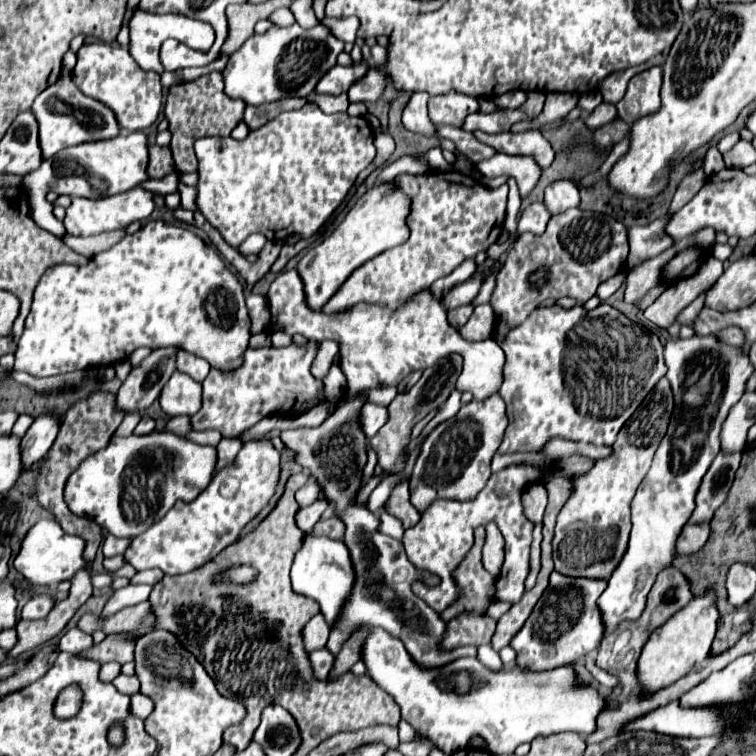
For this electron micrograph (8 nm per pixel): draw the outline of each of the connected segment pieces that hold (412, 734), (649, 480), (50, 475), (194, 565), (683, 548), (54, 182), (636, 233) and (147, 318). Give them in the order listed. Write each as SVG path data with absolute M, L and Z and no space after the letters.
M404 719L399 722L398 733L401 742L411 742L419 738L419 733Z
M713 335L691 339L675 339L665 345L667 379L675 395L675 409L669 423L667 437L663 437L651 469L637 489L631 503L631 539L619 569L613 571L607 589L597 599L605 637L611 635L619 623L635 621L647 605L647 593L653 587L657 573L671 565L675 557L675 539L695 509L695 493L707 473L711 461L719 453L719 431L731 405L745 393L745 383L753 375L749 357L717 341Z
M95 393L87 401L81 401L73 409L67 411L67 423L61 425L59 435L57 435L47 459L43 463L39 463L39 467L41 467L41 473L39 473L39 479L37 479L37 499L39 499L39 503L45 509L53 511L53 515L57 517L57 521L63 527L65 533L79 535L87 541L85 555L87 555L89 561L95 559L95 551L101 545L103 531L89 517L75 517L75 513L71 513L71 509L67 509L67 503L63 501L63 489L65 489L67 477L79 467L79 461L85 461L87 457L91 457L91 453L101 451L101 449L107 447L111 435L115 433L115 429L119 427L121 421L123 421L123 413L115 413L115 395Z
M269 441L245 443L243 449L237 453L237 457L229 465L219 469L219 473L213 477L209 487L203 493L199 493L199 497L195 501L191 501L191 503L177 501L163 519L159 519L155 525L151 525L151 529L147 529L139 537L135 537L131 541L131 547L125 551L125 559L137 571L159 567L167 575L179 575L179 573L189 573L191 569L199 569L201 565L205 565L207 561L217 557L225 547L235 543L239 539L239 533L243 531L243 527L247 523L251 523L267 507L271 497L275 495L279 475L281 475L281 453L273 447L273 443L269 443Z
M685 525L685 529L679 535L677 541L677 553L687 555L687 553L697 553L703 543L706 543L711 534L709 525Z
M143 131L117 135L105 141L91 141L91 143L75 145L71 149L61 149L55 157L45 159L39 169L25 175L25 187L29 195L33 221L39 227L47 229L49 233L63 237L63 233L66 233L65 227L61 221L55 219L53 205L45 201L45 195L49 189L53 189L59 195L79 195L79 197L85 197L85 193L73 193L73 191L93 191L93 199L125 193L145 181L147 161L149 161L147 135Z
M667 213L649 225L629 229L629 247L631 247L629 259L627 259L629 269L635 269L639 261L649 261L651 257L657 257L659 253L663 253L663 249L669 249L671 245L675 245L675 239L667 237L667 231L665 231L671 217L673 213Z
M149 221L145 227L141 227L137 233L127 235L125 239L121 239L117 245L113 245L111 249L95 255L89 259L87 265L77 267L77 265L53 265L51 269L47 269L47 273L43 273L37 289L35 289L35 297L33 297L33 305L31 305L31 313L25 321L25 331L17 343L17 351L15 351L15 367L13 371L21 373L29 373L35 377L49 377L49 375L59 375L59 373L69 373L69 371L77 371L77 369L87 369L87 367L105 367L105 365L115 365L121 363L125 359L129 359L129 355L137 349L137 347L149 347L149 349L161 349L167 345L177 345L197 357L203 357L211 363L211 367L217 369L235 369L243 363L243 353L247 349L249 343L249 315L247 315L247 307L245 307L245 297L243 297L243 285L239 283L239 279L225 267L223 259L219 257L219 253L209 247L203 239L199 239L197 235L193 235L187 229L181 227L173 227L167 225L163 221Z

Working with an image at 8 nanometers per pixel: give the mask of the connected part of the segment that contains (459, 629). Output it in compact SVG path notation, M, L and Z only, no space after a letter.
M461 615L453 621L449 621L447 625L447 633L443 639L443 647L453 649L453 647L461 647L461 645L483 645L489 643L493 633L495 633L495 619L487 617L487 615Z

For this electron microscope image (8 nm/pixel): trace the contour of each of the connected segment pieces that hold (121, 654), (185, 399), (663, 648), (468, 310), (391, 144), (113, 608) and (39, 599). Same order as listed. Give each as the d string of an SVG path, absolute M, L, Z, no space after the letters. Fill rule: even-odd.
M107 635L103 643L93 645L83 655L99 663L117 661L123 665L127 661L133 661L133 639L125 639L125 635Z
M175 371L161 391L159 403L171 417L187 415L193 417L201 409L201 383L193 381L185 373Z
M707 593L705 597L691 599L691 603L685 609L675 613L665 625L651 633L637 663L641 695L653 695L659 689L665 689L667 685L673 685L673 681L685 677L695 667L695 663L703 661L709 655L717 629L717 617L719 615L713 607L713 593Z
M469 304L448 312L448 321L450 325L456 328L464 325L469 320L473 309L473 306ZM454 318L456 321L453 320Z
M379 133L379 135L375 135L375 147L377 147L377 157L375 157L373 165L381 167L381 165L385 165L385 161L395 151L395 141L389 133Z
M127 585L127 587L115 591L103 609L103 617L109 617L129 605L147 601L151 595L151 589L153 589L151 585Z
M33 595L29 599L29 603L23 607L21 611L21 619L25 621L35 621L35 619L43 619L47 617L47 613L53 609L55 601L51 595Z

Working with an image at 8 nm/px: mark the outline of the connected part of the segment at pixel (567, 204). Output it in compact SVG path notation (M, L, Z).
M559 179L553 181L547 189L545 189L545 207L555 215L555 213L563 213L571 207L579 207L581 197L579 197L579 189L571 179Z

